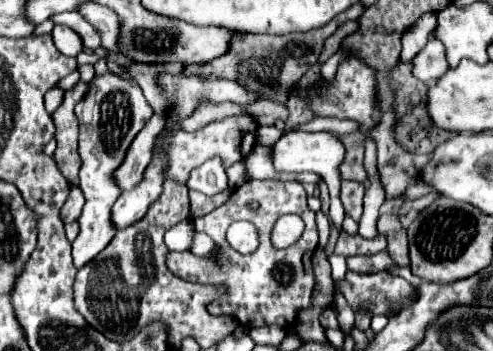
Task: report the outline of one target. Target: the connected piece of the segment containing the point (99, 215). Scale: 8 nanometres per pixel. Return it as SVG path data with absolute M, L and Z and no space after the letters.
M96 75L90 81L90 93L86 93L86 97L76 105L76 115L80 121L80 189L84 191L86 205L82 217L78 219L80 233L72 243L72 257L74 265L82 267L92 261L116 233L110 211L122 189L116 185L114 171L122 165L132 139L152 117L152 107L144 99L142 89L136 81L124 81L118 75Z

